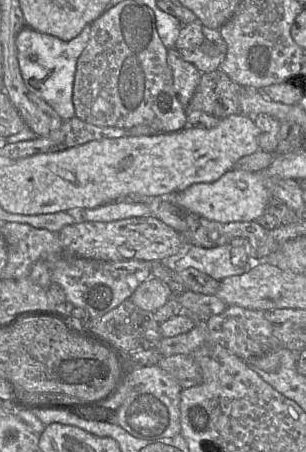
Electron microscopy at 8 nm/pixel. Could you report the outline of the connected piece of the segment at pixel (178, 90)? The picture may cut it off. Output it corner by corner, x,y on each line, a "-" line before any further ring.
175,49
167,50
167,63
172,73
176,97
183,107
186,107
199,84
201,73
191,63
182,59

